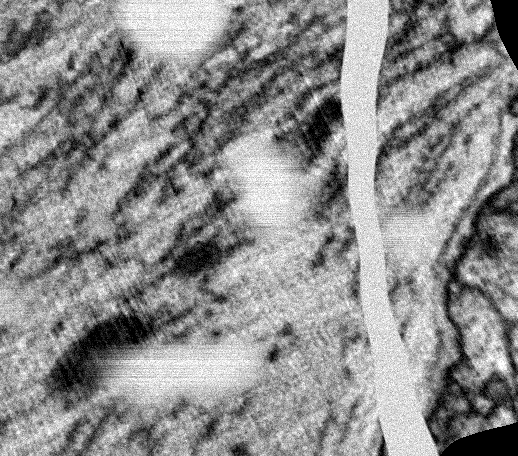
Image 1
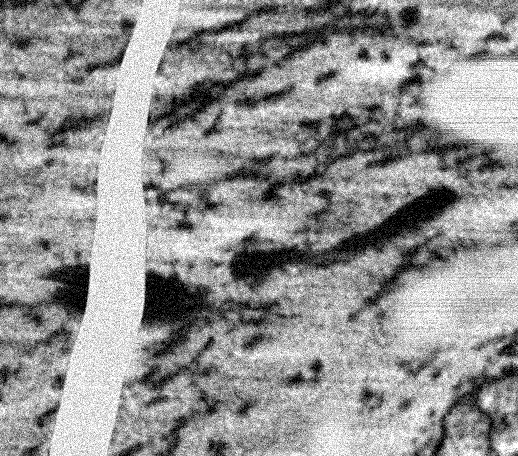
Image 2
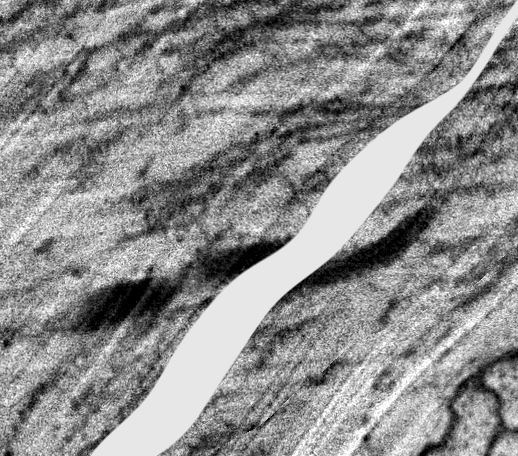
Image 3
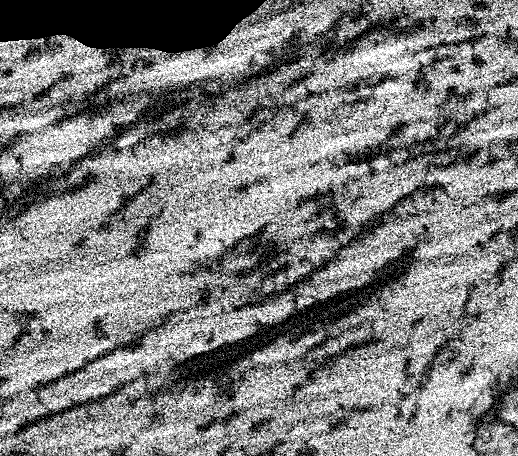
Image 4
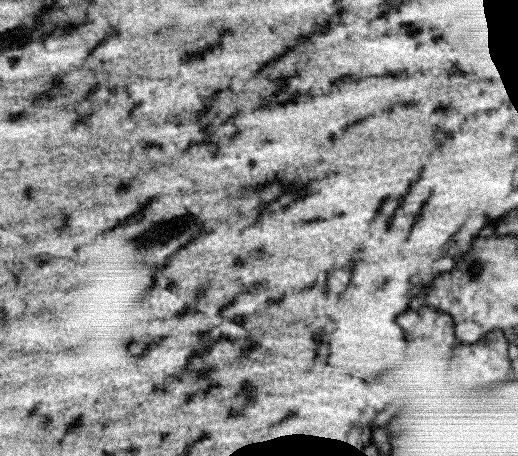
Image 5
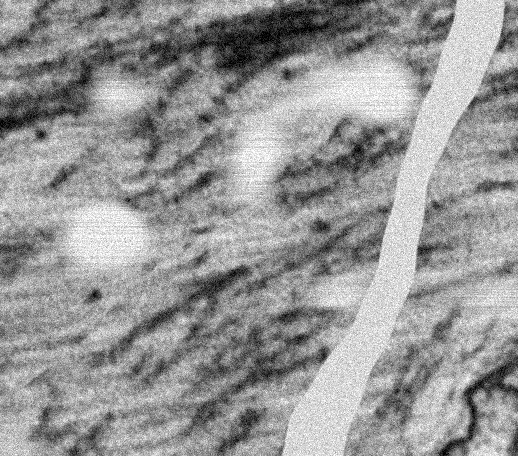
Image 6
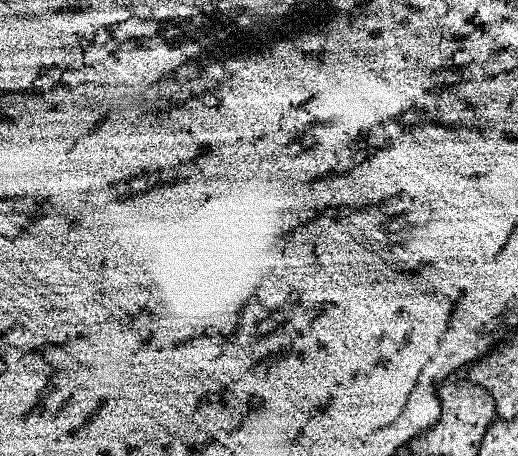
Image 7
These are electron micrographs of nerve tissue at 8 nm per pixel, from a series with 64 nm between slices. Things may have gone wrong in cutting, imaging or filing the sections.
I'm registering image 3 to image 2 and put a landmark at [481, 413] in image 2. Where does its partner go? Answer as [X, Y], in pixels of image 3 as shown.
[487, 391]

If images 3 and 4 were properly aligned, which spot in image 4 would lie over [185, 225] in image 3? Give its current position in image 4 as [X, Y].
[241, 296]

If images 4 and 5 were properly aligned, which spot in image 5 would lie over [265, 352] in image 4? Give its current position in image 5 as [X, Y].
[193, 233]

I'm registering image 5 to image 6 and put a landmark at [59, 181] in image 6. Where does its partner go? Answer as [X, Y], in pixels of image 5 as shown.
[26, 108]

